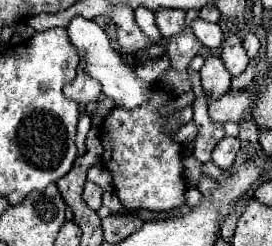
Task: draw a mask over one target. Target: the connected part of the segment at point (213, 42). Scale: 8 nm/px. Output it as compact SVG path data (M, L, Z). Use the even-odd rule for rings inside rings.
M196 19L192 23L192 29L194 29L194 35L200 39L200 43L208 49L218 49L224 41L224 35L222 35L222 29L220 25L214 25L214 23L204 23L202 19Z

